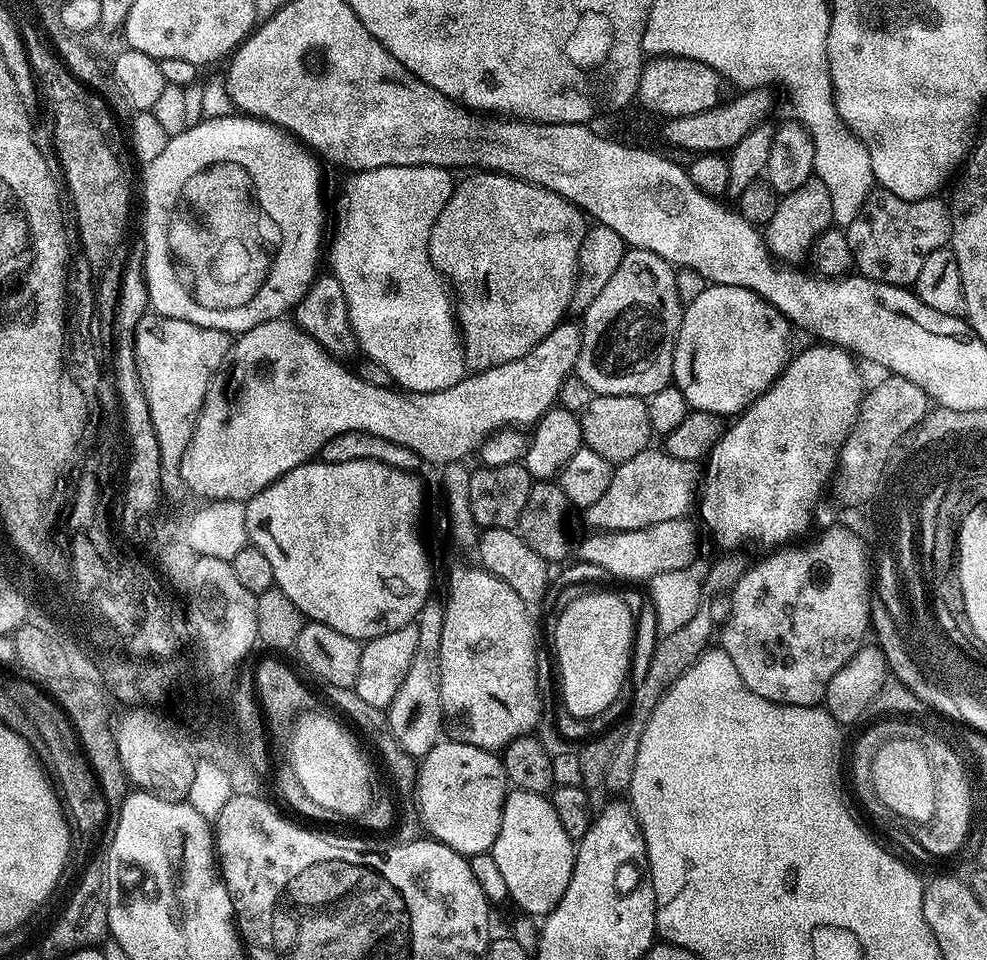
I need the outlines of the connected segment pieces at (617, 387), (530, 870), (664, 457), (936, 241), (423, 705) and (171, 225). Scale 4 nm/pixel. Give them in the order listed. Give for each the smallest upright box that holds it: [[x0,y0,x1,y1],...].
[[575,248,682,396],[490,788,576,918],[586,446,702,532],[846,187,952,286],[386,598,444,758],[144,114,324,334]]

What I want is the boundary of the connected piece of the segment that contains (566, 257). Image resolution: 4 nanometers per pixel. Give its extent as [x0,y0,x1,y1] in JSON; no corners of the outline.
[428,170,586,370]

